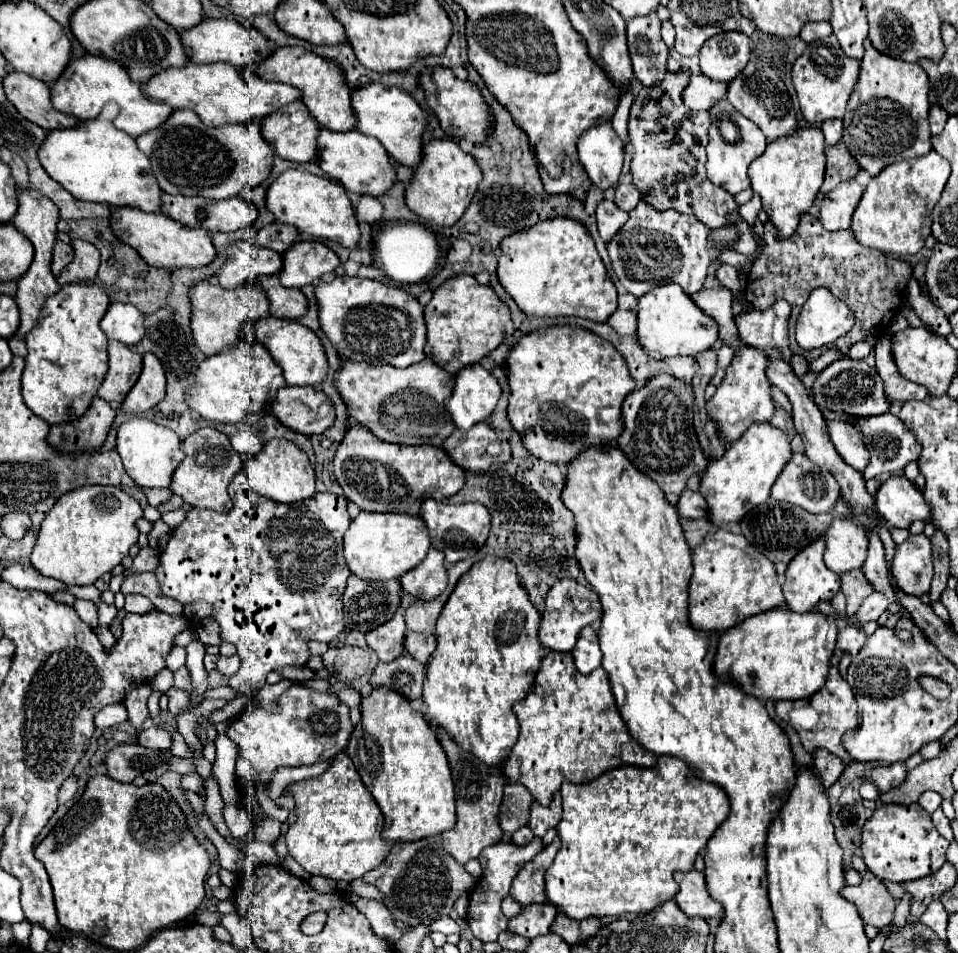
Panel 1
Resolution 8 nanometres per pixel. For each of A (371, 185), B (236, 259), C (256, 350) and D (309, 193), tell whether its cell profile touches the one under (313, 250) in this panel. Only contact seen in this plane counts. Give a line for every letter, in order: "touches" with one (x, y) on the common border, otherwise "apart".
A: apart
B: touches (283, 264)
C: apart
D: touches (322, 240)

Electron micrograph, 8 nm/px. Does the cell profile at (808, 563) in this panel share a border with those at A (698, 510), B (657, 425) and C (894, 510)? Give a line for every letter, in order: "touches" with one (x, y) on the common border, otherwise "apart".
A: apart
B: apart
C: apart

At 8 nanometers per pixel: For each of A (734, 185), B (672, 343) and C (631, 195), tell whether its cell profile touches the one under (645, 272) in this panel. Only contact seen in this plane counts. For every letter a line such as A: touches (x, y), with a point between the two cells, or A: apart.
A: apart
B: touches (666, 284)
C: touches (635, 206)

